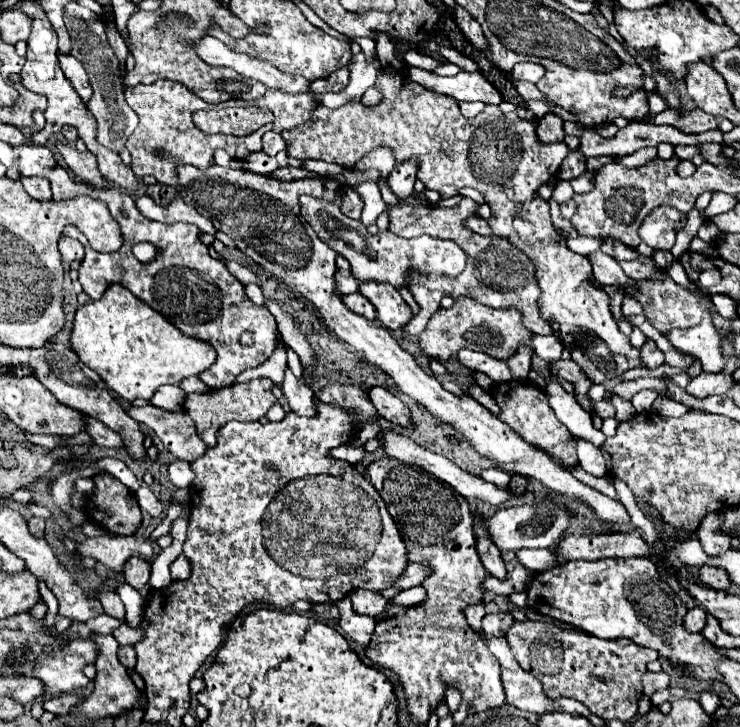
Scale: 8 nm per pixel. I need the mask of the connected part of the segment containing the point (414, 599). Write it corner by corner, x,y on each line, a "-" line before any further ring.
418,586
418,588
410,588
410,590
404,590
404,592
396,594
394,598
388,600
388,604
390,604
390,606
408,608
408,606
412,606
412,604
420,604
422,600
424,600
424,590
420,590
420,586

